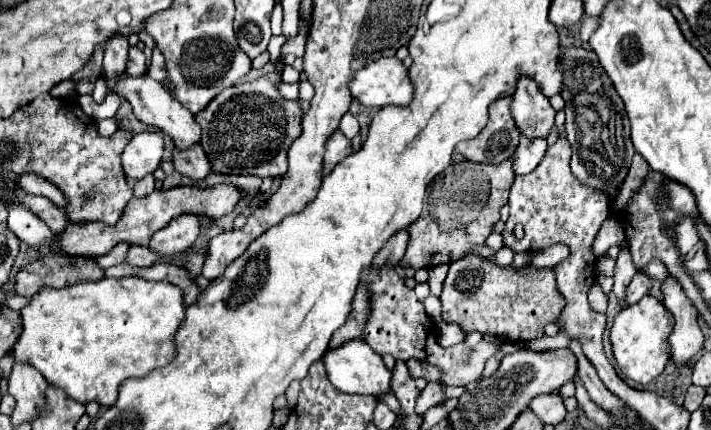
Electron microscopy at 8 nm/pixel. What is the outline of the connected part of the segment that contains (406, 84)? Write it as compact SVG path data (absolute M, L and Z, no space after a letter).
M379 58L349 82L353 98L371 108L383 106L405 106L413 98L413 84L409 80L409 70L399 58Z

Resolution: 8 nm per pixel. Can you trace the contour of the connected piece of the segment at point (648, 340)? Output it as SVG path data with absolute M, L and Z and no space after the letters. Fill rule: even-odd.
M637 272L637 276L629 284L627 298L625 298L627 304L631 304L631 306L625 306L615 316L613 328L609 334L619 370L627 378L631 378L639 384L647 384L663 372L665 364L669 362L667 338L669 338L669 332L673 330L673 314L663 308L661 300L657 300L655 296L649 296L651 284L653 284L653 280L645 272ZM633 302L637 302L637 304L633 304Z

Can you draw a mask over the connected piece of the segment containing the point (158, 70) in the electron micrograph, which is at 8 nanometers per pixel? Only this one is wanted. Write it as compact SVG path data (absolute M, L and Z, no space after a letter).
M157 48L153 50L153 60L151 60L151 66L149 66L149 76L153 80L159 80L159 82L167 78L167 68L165 68L163 56L161 56L161 52Z

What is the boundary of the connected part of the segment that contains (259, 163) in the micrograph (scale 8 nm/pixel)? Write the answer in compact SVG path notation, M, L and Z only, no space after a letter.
M259 78L253 82L225 88L195 116L195 122L201 126L201 146L215 172L277 178L287 172L287 150L291 142L301 136L301 106L297 100L287 100L283 96L277 96L275 100L261 98L261 78Z

